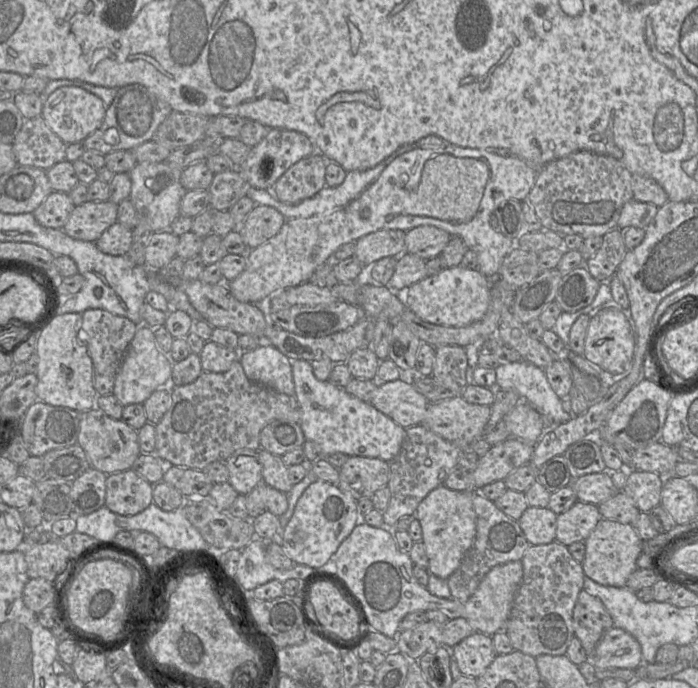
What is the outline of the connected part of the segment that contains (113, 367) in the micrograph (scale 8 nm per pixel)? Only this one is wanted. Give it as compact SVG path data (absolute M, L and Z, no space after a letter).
M88 309L81 314L81 328L87 333L86 348L92 360L93 385L98 396L112 394L119 365L138 327L128 318L103 309Z

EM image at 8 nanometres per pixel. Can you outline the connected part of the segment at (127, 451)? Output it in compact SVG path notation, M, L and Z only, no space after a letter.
M96 407L81 412L77 444L84 450L90 467L106 475L131 469L141 454L138 432L121 419L112 419Z

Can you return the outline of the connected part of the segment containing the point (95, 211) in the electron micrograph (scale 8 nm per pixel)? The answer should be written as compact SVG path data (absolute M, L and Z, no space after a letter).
M86 201L78 206L75 206L66 220L63 231L70 237L95 242L101 234L117 222L118 204L107 201Z

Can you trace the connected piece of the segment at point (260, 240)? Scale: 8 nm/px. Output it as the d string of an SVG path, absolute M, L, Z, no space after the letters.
M256 205L237 230L252 250L277 235L286 220L274 207Z

